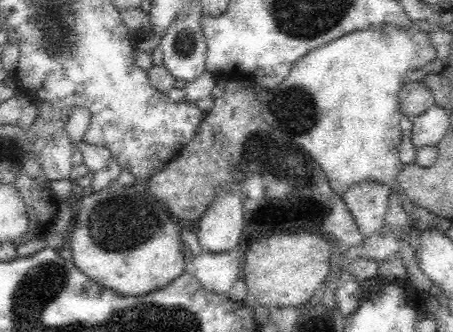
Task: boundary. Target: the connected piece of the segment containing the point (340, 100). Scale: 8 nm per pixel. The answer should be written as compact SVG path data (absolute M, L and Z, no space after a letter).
M381 25L379 27L371 28L368 31L353 31L348 35L343 35L341 38L335 39L333 42L321 45L312 51L309 51L308 55L301 57L295 65L293 70L289 73L289 76L283 80L279 85L273 87L273 90L262 91L258 99L263 105L263 119L281 129L285 135L289 135L297 145L301 145L311 158L319 165L319 168L325 173L332 190L337 195L345 195L345 191L349 191L351 187L357 187L359 184L368 182L378 182L381 184L395 185L399 173L404 169L404 164L399 158L399 151L397 147L401 143L401 128L399 126L400 114L398 113L399 103L398 95L400 89L405 82L403 79L407 74L414 70L425 70L427 63L436 59L436 48L429 38L429 33L425 33L420 30L419 27L413 25L409 28L393 28L393 26Z

